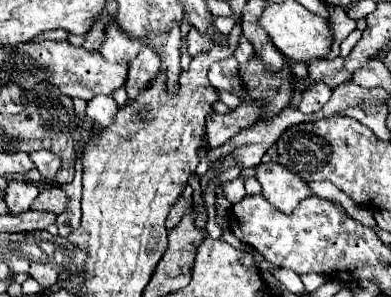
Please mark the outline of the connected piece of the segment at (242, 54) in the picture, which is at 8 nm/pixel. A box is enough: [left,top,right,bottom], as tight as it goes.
[234,36,254,64]

